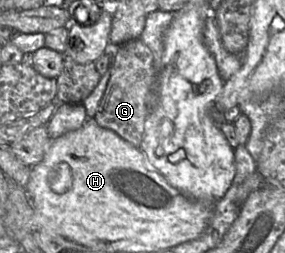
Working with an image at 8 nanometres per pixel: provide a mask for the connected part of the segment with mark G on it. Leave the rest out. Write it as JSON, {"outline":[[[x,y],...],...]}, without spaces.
{"outline":[[[134,39],[115,48],[112,73],[93,119],[99,126],[114,131],[133,146],[139,147],[145,120],[150,112],[146,106],[146,96],[156,81],[154,57],[146,44]]]}

